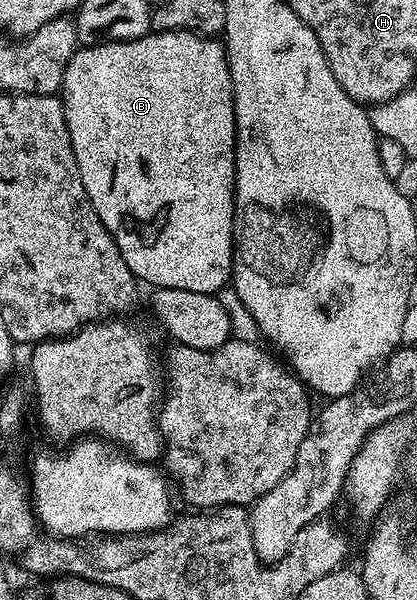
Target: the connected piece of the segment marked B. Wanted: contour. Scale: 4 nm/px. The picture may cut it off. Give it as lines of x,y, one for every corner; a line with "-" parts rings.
186,29
179,31
163,31
162,33
149,32
145,37
131,39
130,41
104,41
101,45
86,45
78,48
72,59
67,63
67,71
63,75
63,83
59,90
61,104
65,106
65,118
67,119
67,131
71,131
71,143
73,144
73,154
75,163
79,167
79,175
83,179
83,187
91,199
91,207
99,215
103,227
115,239
123,259
127,259
127,267
131,267
134,277
138,282
149,284
149,287
159,289
178,289
179,291
199,291
200,293
220,294
221,290
230,284
233,275
233,204
235,203
235,147
237,146
237,116
233,106
233,80
229,70
229,54
225,51
225,46
220,40
209,35
192,33

